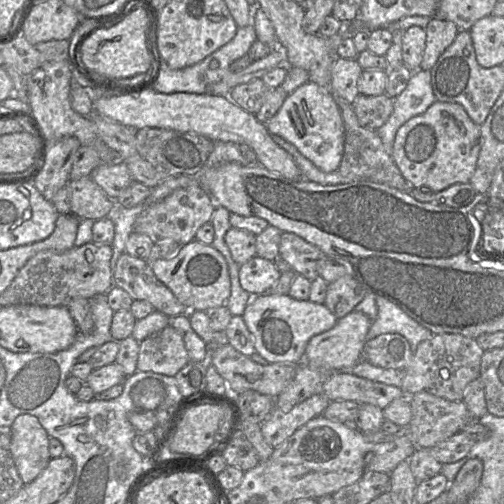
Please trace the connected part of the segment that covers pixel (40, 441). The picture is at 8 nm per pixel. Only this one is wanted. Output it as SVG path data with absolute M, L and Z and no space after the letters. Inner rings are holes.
M23 414L11 426L11 454L24 484L34 481L51 460L50 437L37 417Z

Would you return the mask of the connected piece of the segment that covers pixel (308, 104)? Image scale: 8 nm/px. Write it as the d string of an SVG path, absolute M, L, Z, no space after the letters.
M307 82L288 94L281 108L265 125L271 135L294 145L322 172L331 173L339 168L345 146L341 111L332 94L316 83Z

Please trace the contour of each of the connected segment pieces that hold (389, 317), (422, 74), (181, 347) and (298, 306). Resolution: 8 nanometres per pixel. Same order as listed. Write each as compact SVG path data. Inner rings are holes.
M382 296L375 297L378 313L366 335L366 340L386 333L400 334L408 340L411 352L414 353L421 342L433 337L434 334L430 330L412 319L399 306Z
M430 70L413 71L405 90L394 98L394 110L391 116L376 130L390 155L398 129L411 118L423 114L436 101Z
M168 325L140 342L137 371L173 377L189 361L183 337Z
M271 292L254 296L246 306L242 318L254 336L257 353L269 363L288 362L301 364L309 340L318 334L332 329L337 317L325 306L308 300L296 300L289 295Z

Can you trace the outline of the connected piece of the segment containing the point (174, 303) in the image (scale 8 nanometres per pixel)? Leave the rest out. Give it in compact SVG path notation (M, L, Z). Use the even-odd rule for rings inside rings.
M124 252L116 262L113 284L113 286L125 290L133 300L148 301L153 305L155 310L169 317L193 312L188 311L187 308L178 301L172 291L155 276L147 260L133 257L126 252Z

